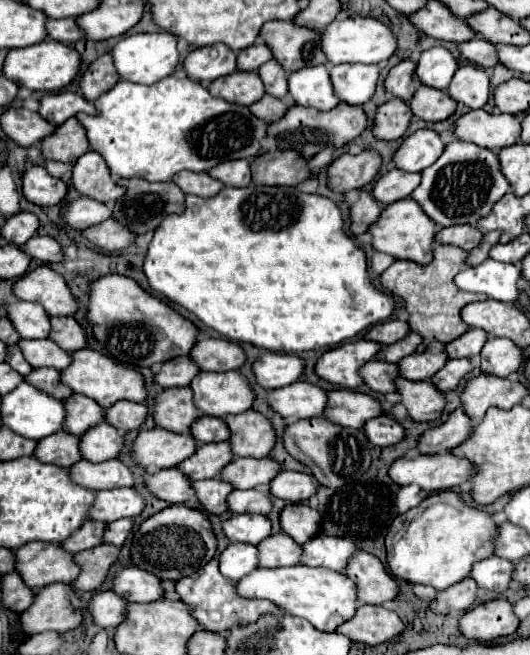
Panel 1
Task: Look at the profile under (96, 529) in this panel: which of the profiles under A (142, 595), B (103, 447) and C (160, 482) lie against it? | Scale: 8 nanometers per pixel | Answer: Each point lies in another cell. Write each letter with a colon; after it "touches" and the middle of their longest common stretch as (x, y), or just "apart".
A: apart
B: apart
C: apart

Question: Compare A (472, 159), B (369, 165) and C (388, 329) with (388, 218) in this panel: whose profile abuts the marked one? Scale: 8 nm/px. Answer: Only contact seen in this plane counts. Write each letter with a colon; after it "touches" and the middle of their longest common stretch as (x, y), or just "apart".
A: touches (424, 211)
B: apart
C: apart

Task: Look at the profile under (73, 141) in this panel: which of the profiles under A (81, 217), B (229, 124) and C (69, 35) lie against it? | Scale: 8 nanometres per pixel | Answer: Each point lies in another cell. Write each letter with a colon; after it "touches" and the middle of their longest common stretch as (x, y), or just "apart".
A: apart
B: touches (86, 131)
C: apart

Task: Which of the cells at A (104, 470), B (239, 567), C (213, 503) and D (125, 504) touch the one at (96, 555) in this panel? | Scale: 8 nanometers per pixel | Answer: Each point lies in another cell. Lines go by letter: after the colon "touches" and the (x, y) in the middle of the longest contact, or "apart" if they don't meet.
A: apart
B: apart
C: apart
D: apart

